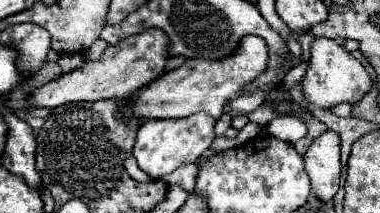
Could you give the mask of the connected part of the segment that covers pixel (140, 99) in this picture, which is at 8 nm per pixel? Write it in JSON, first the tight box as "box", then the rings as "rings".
{"box":[132,36,268,120],"rings":[[[242,36],[232,56],[226,56],[222,60],[186,60],[184,66],[170,70],[152,84],[144,86],[136,96],[136,104],[132,104],[132,112],[146,120],[186,118],[188,114],[204,110],[218,120],[224,114],[228,102],[236,98],[244,90],[244,86],[252,84],[260,74],[266,72],[268,56],[268,44],[260,36]]]}

